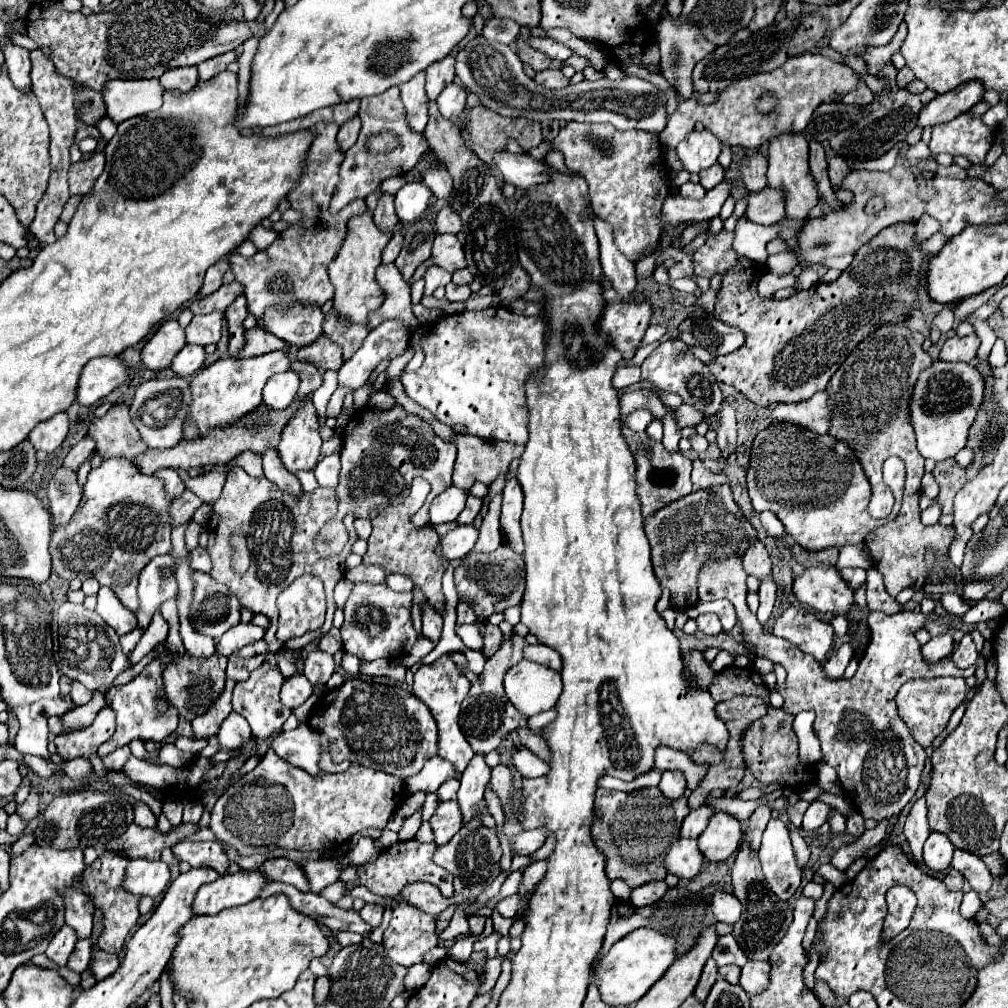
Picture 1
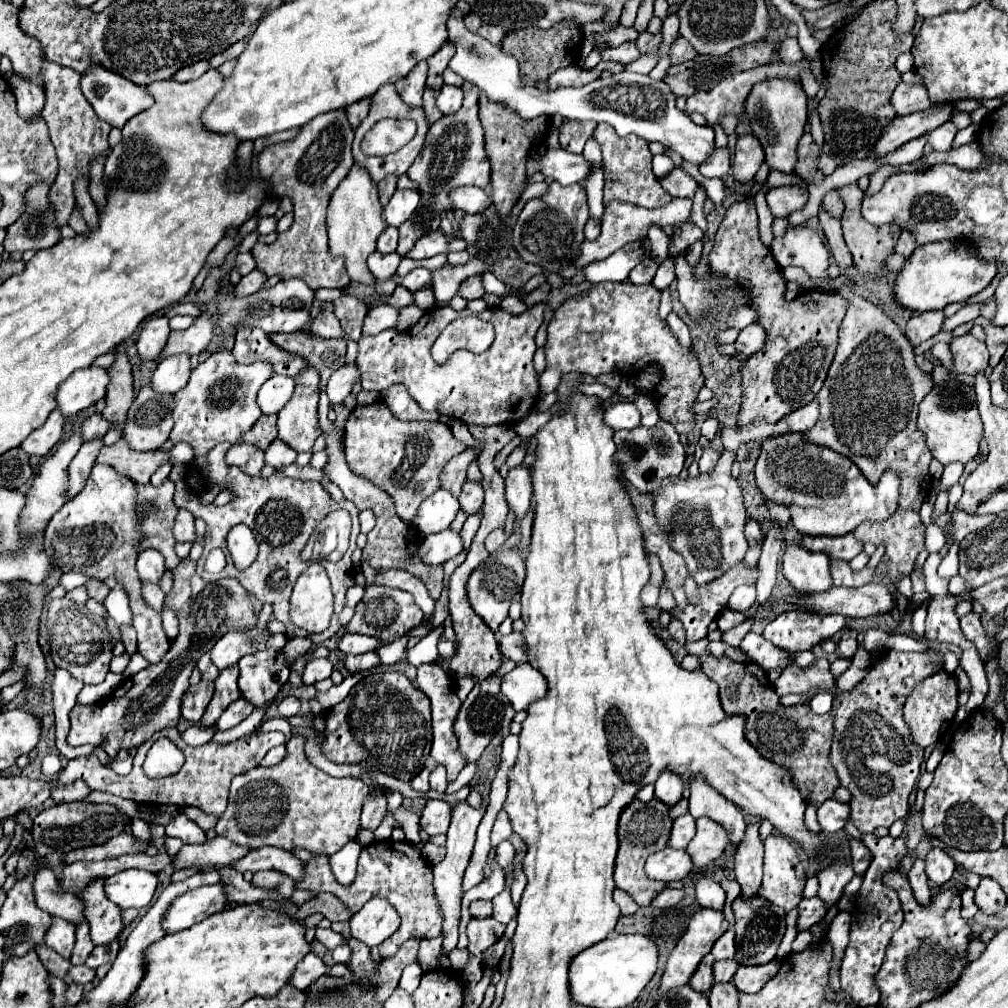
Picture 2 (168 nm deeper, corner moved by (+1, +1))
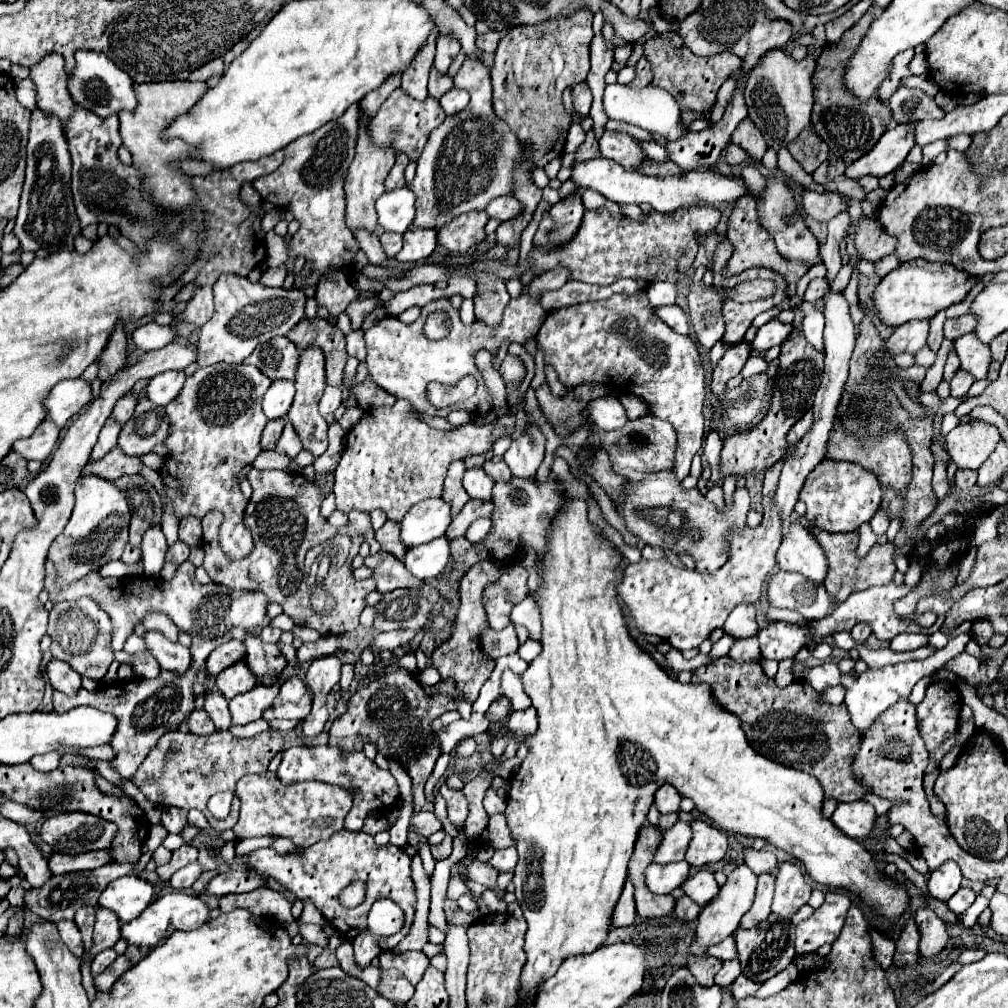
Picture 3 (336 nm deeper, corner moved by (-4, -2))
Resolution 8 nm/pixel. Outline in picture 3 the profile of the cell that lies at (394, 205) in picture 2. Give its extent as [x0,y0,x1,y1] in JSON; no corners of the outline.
[376,188,416,234]

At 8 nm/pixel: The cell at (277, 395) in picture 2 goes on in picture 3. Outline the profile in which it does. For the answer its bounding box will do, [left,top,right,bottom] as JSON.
[262,380,294,420]

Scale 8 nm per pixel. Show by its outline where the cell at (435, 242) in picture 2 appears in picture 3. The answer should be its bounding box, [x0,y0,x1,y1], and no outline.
[394,228,436,262]

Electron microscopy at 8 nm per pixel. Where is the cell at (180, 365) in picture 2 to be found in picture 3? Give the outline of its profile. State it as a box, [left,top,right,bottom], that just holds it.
[146,370,186,406]

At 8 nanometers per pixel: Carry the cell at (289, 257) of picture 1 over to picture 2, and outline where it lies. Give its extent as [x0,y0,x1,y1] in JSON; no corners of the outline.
[251,109,353,289]

